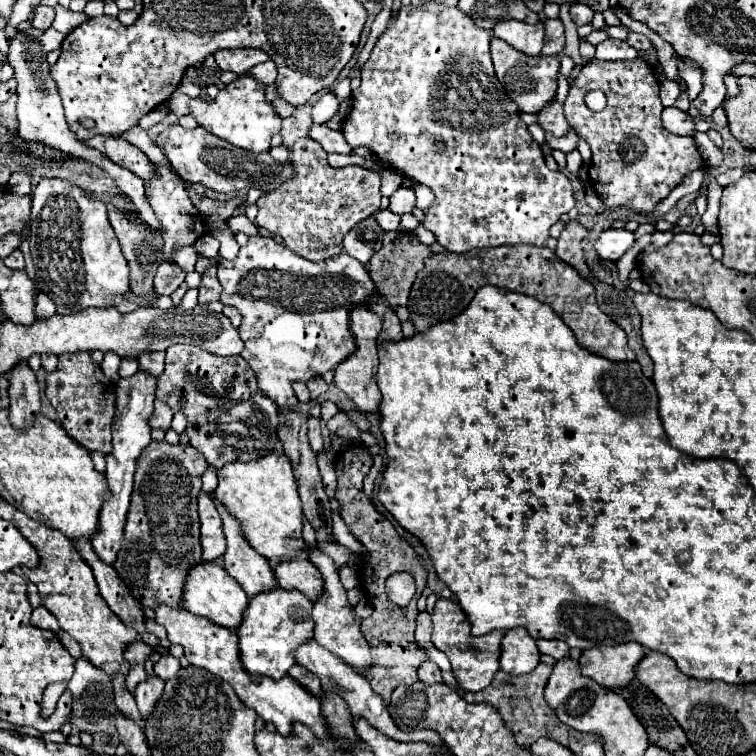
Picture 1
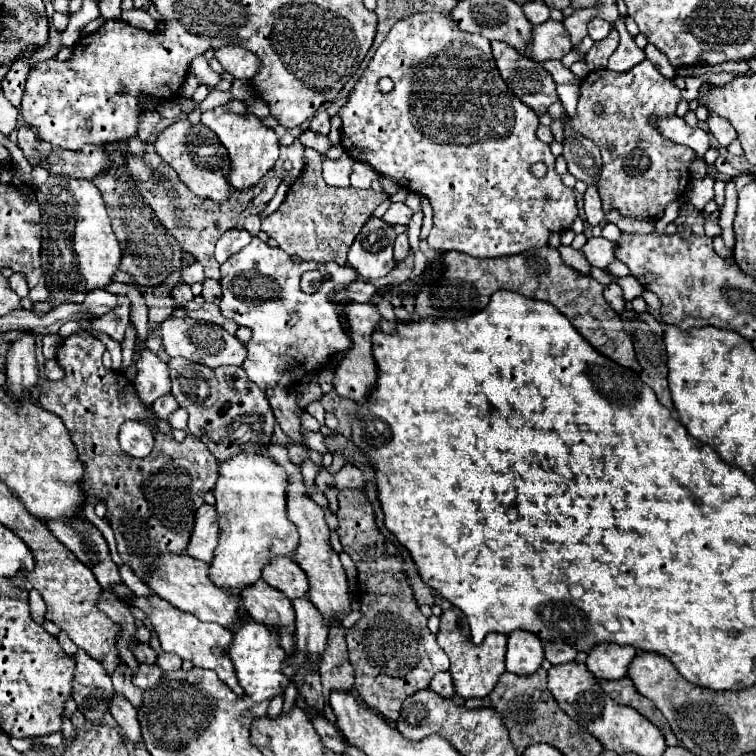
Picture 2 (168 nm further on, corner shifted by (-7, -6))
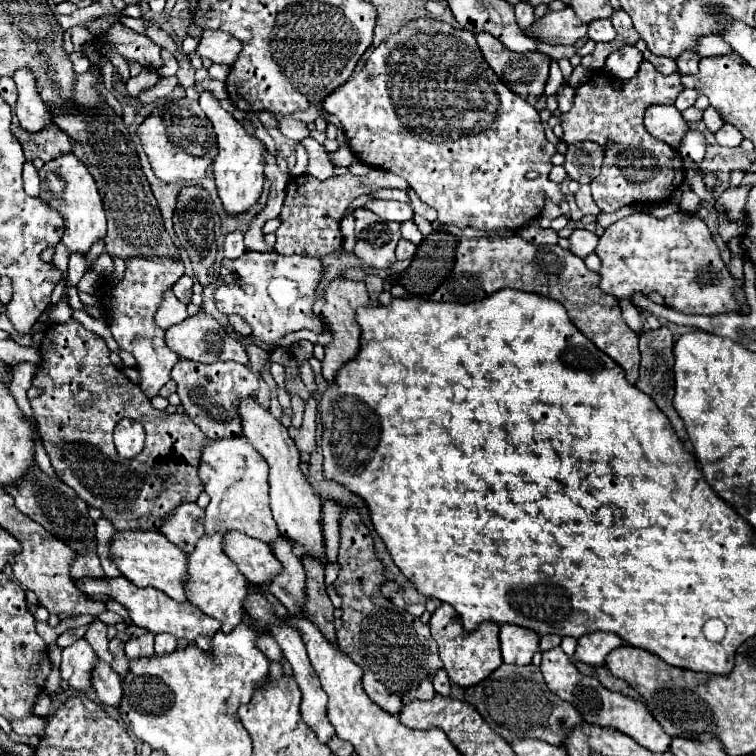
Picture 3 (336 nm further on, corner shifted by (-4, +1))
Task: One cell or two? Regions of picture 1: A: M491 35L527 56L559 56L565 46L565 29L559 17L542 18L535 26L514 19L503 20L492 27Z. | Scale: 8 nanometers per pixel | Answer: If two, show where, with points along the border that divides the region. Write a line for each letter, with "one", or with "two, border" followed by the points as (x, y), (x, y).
A: two, border (542, 22), (543, 44), (539, 55)

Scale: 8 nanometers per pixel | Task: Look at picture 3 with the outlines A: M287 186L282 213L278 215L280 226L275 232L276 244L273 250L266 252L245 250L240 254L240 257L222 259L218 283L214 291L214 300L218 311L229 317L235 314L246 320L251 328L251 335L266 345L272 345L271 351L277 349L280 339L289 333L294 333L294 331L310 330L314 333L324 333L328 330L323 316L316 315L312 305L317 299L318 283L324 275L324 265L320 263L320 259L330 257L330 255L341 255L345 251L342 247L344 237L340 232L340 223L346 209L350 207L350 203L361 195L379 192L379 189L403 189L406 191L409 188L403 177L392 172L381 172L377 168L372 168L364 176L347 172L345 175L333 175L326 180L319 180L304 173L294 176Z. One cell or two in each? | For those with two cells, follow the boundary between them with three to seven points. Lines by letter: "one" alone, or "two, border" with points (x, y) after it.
A: two, border (273, 250), (284, 254), (307, 254), (315, 256), (319, 260)

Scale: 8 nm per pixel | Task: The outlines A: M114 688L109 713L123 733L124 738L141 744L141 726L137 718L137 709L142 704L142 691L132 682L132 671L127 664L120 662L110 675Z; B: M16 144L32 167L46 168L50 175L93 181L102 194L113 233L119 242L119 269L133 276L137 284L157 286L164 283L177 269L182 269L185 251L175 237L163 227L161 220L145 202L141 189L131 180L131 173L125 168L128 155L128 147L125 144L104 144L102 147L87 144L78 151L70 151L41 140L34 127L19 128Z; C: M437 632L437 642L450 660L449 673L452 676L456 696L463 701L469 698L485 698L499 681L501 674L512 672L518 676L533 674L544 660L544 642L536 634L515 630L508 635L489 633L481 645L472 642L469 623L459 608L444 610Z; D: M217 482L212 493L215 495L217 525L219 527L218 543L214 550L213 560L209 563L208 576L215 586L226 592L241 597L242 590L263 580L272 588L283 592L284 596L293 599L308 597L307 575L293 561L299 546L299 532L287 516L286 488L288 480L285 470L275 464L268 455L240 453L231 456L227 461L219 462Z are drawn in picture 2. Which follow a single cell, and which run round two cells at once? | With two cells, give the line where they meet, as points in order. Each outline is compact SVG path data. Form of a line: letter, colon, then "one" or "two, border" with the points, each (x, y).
A: two, border (114, 693), (122, 695), (135, 708)
B: two, border (102, 147), (108, 154), (109, 166), (93, 180)
C: two, border (507, 635), (505, 651), (506, 670)
D: two, border (292, 559), (288, 556), (274, 556), (262, 567), (259, 575), (260, 579)

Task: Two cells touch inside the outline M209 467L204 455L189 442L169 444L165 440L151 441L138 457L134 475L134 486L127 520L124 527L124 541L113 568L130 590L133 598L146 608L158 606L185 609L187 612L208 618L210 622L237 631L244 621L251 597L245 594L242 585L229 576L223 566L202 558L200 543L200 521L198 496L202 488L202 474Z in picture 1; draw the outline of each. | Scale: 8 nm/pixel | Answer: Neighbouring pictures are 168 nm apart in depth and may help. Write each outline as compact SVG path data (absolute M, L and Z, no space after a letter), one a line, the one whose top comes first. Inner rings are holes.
M165 440L151 441L138 457L134 475L134 486L127 520L124 527L124 541L113 568L130 590L133 598L146 608L158 606L182 607L186 579L192 568L203 562L200 543L200 521L198 496L202 488L202 474L209 467L204 455L189 442L169 444Z
M214 561L202 563L194 566L190 575L186 579L182 607L196 616L208 618L210 622L224 626L228 630L237 631L241 622L244 621L244 613L247 613L251 597L245 594L242 585L236 579L229 576L223 566L219 566Z

